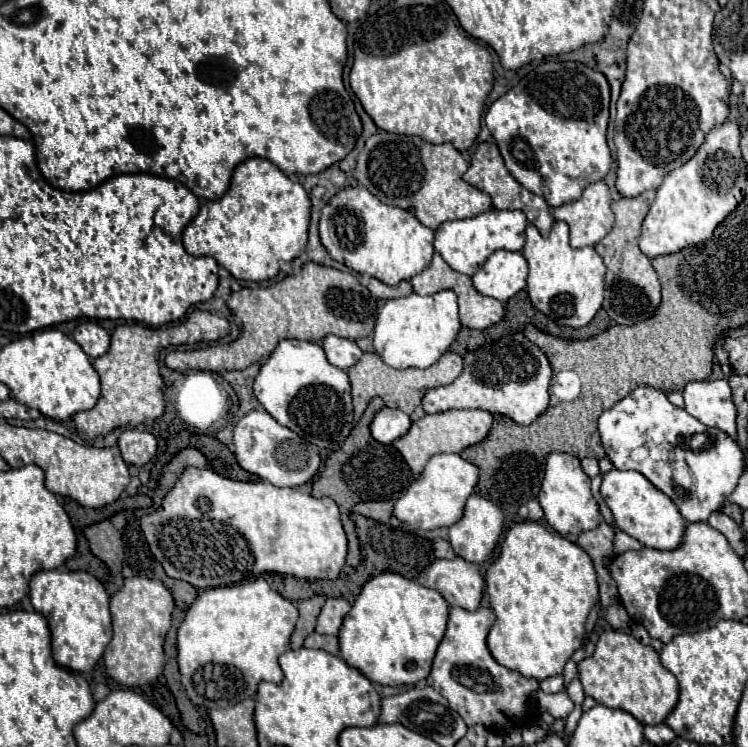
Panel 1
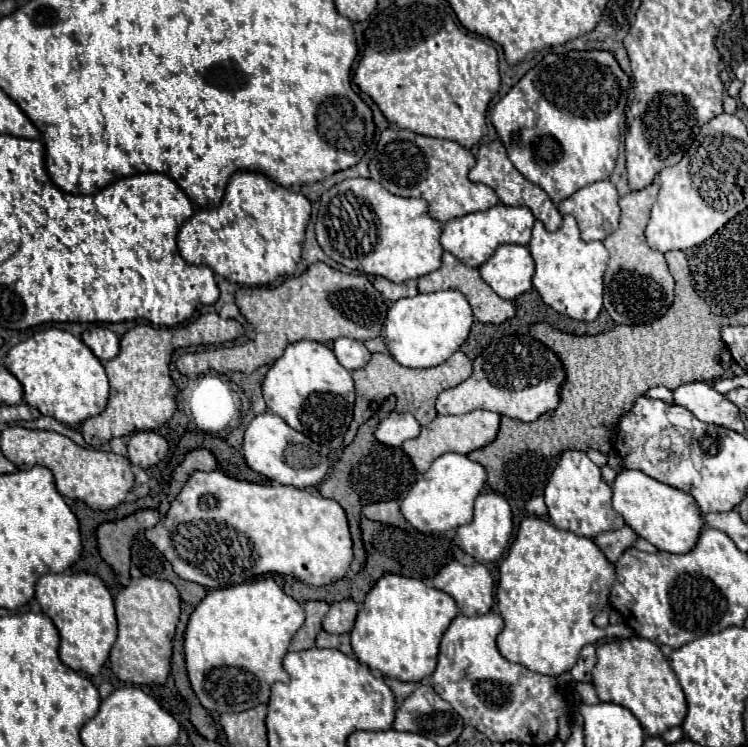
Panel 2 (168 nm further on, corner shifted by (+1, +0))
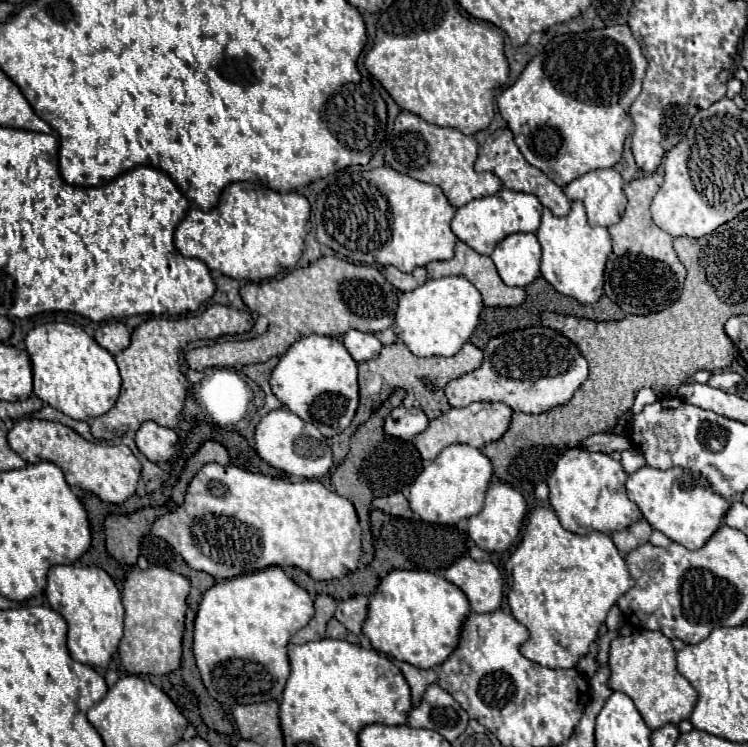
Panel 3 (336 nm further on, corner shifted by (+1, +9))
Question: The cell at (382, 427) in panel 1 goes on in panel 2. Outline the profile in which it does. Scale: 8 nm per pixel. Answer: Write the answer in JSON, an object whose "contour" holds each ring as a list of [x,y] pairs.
{"contour":[[[390,412],[388,418],[384,418],[374,436],[378,442],[386,444],[386,446],[400,446],[402,442],[416,438],[420,434],[420,424],[416,422],[416,418],[410,412]]]}

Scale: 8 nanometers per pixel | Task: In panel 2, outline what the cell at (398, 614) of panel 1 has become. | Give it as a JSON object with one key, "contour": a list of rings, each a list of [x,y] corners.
{"contour":[[[384,574],[366,594],[364,604],[358,610],[350,632],[354,656],[382,676],[402,682],[420,682],[434,672],[442,634],[456,614],[456,602],[446,592],[416,578]]]}

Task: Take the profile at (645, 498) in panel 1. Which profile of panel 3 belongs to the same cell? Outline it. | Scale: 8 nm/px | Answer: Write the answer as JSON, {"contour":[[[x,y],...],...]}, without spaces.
{"contour":[[[646,465],[628,477],[626,489],[628,497],[640,507],[652,529],[662,531],[686,549],[700,549],[718,531],[724,521],[724,513],[730,509],[730,499],[714,493],[704,477],[680,467],[662,471]]]}

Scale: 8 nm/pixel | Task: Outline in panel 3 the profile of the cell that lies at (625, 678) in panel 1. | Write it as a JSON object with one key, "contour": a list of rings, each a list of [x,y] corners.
{"contour":[[[642,631],[630,637],[616,637],[610,643],[610,689],[626,693],[650,729],[664,727],[668,723],[678,725],[690,719],[696,707],[698,693],[676,669],[676,649],[668,637],[660,631]]]}

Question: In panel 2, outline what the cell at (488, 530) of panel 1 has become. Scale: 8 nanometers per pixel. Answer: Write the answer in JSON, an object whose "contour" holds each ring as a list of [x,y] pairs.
{"contour":[[[486,492],[486,494],[480,494],[474,502],[472,522],[468,522],[468,524],[464,524],[456,530],[454,544],[458,548],[462,548],[464,552],[468,552],[478,562],[494,562],[502,556],[504,548],[510,542],[510,536],[512,536],[512,510],[510,510],[510,504],[502,496],[498,496],[494,492]]]}

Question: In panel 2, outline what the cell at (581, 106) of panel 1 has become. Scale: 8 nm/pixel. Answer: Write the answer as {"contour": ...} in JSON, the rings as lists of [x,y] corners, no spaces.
{"contour":[[[562,52],[546,54],[524,78],[512,86],[512,90],[492,108],[490,122],[494,124],[502,144],[506,146],[510,162],[516,170],[532,184],[540,186],[554,204],[572,196],[576,190],[606,180],[612,174],[618,156],[620,132],[618,132],[618,102],[626,96],[628,76],[620,70],[618,62],[610,52]]]}

